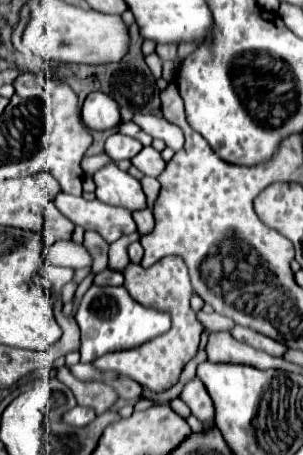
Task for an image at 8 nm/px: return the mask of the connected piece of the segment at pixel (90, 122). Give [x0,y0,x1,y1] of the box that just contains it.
[82,93,120,131]

